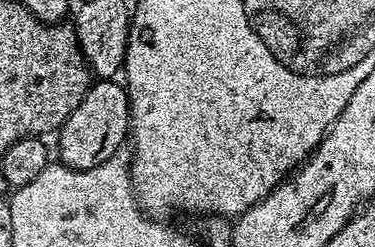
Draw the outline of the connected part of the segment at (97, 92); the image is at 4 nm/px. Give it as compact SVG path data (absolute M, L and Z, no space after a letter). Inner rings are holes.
M102 79L93 82L88 88L86 97L70 113L70 117L60 126L59 162L70 169L94 169L94 165L102 165L106 157L114 157L119 147L125 146L130 135L130 105L128 104L128 89L123 82L112 79Z

